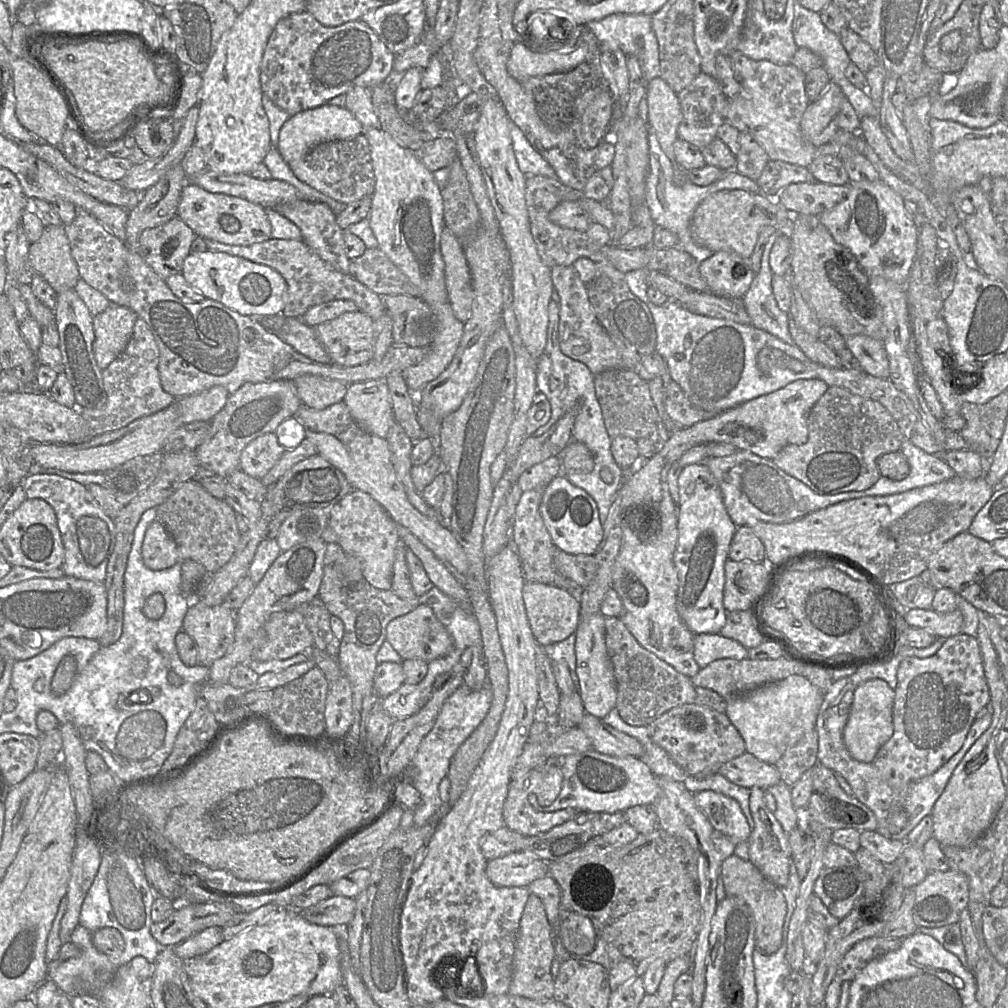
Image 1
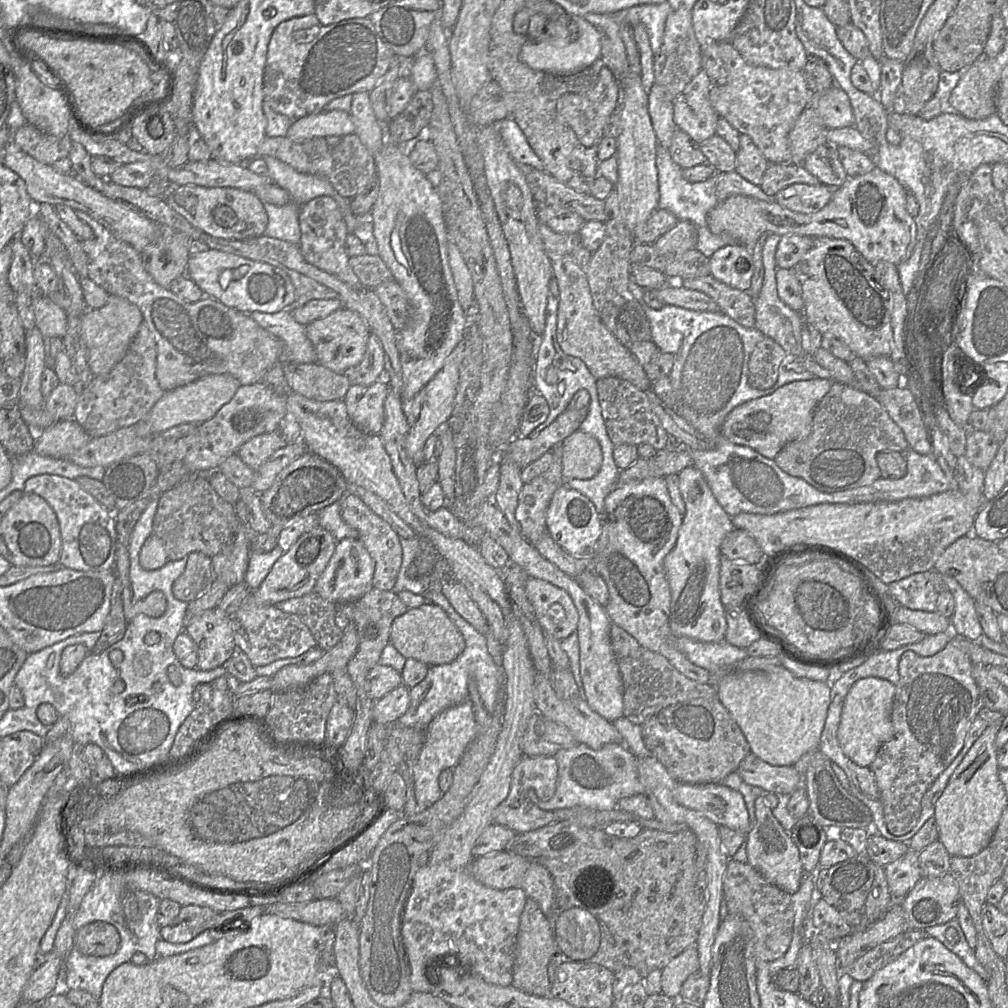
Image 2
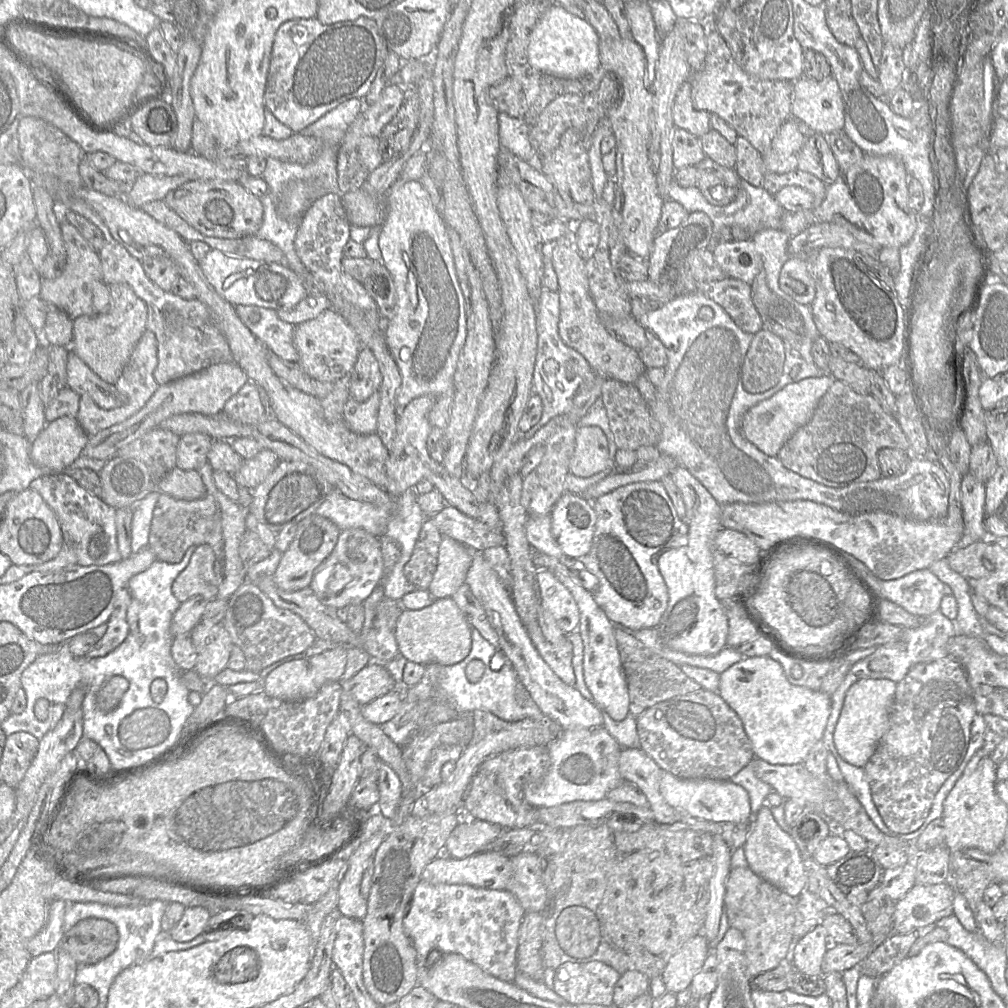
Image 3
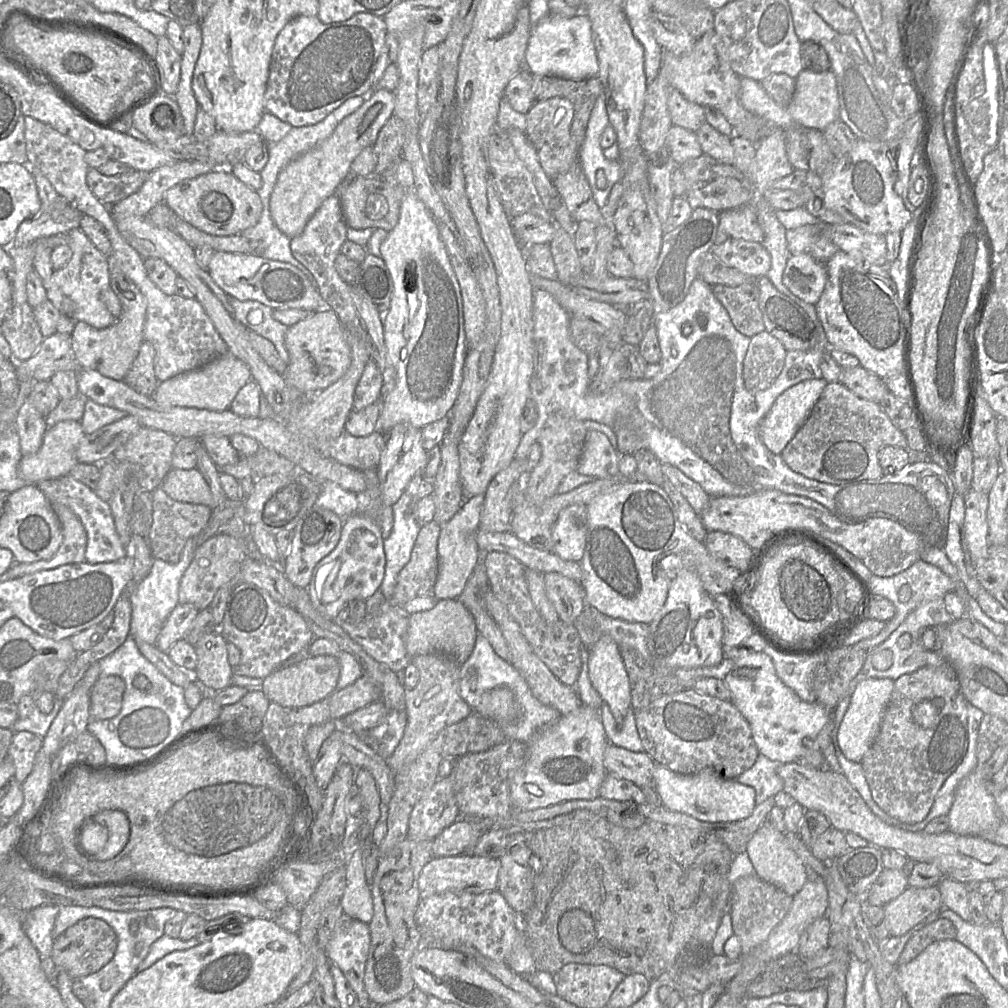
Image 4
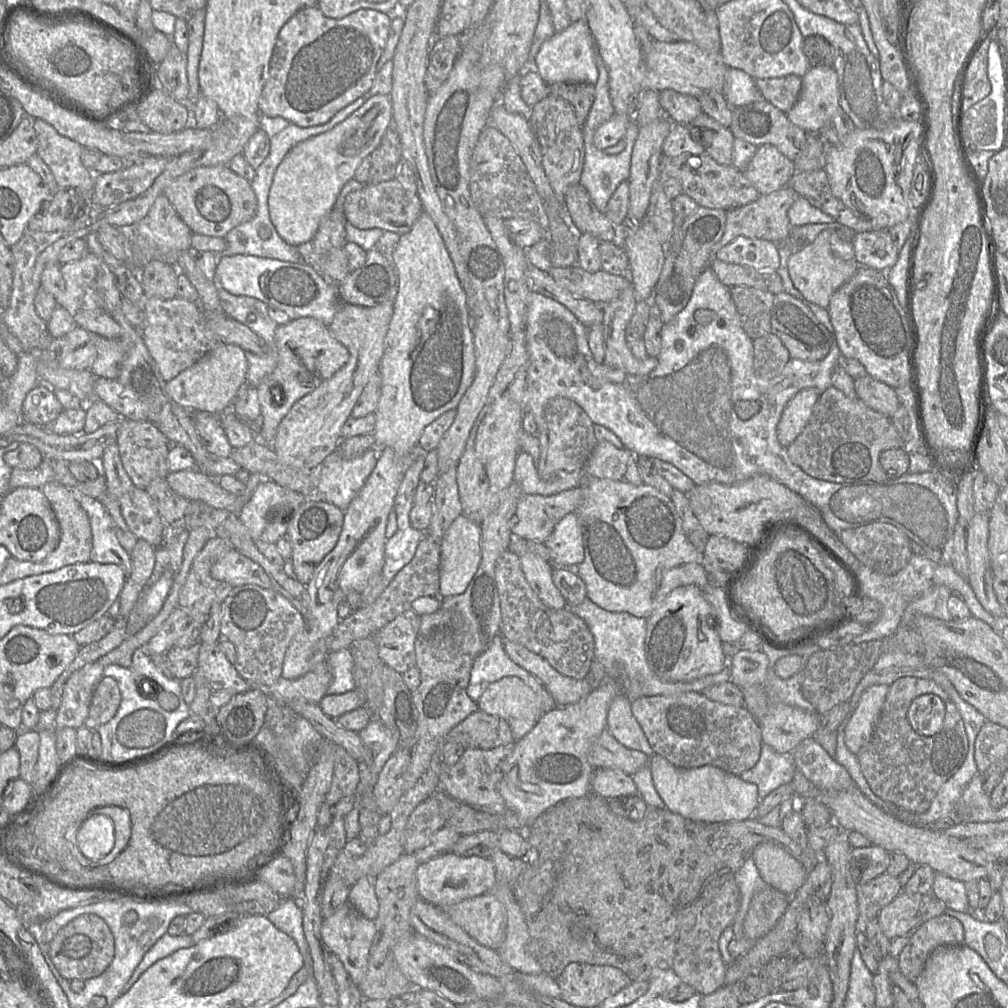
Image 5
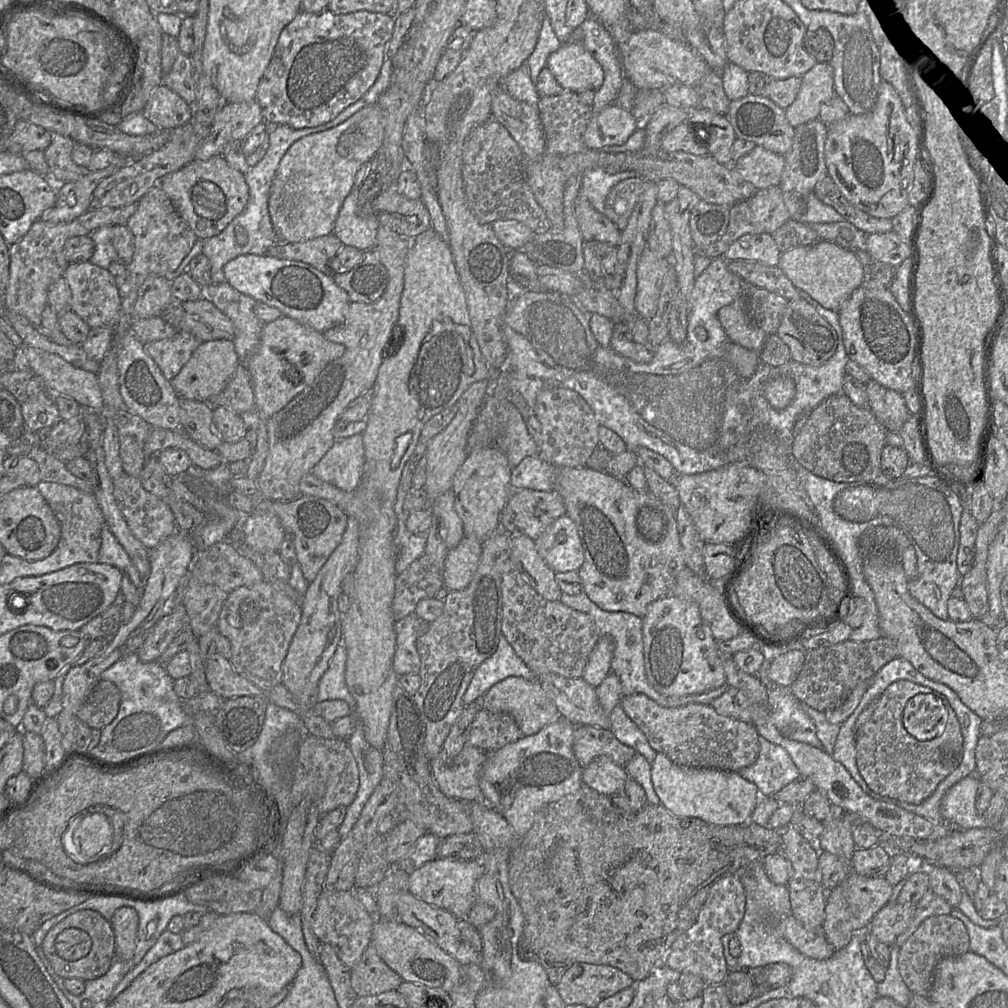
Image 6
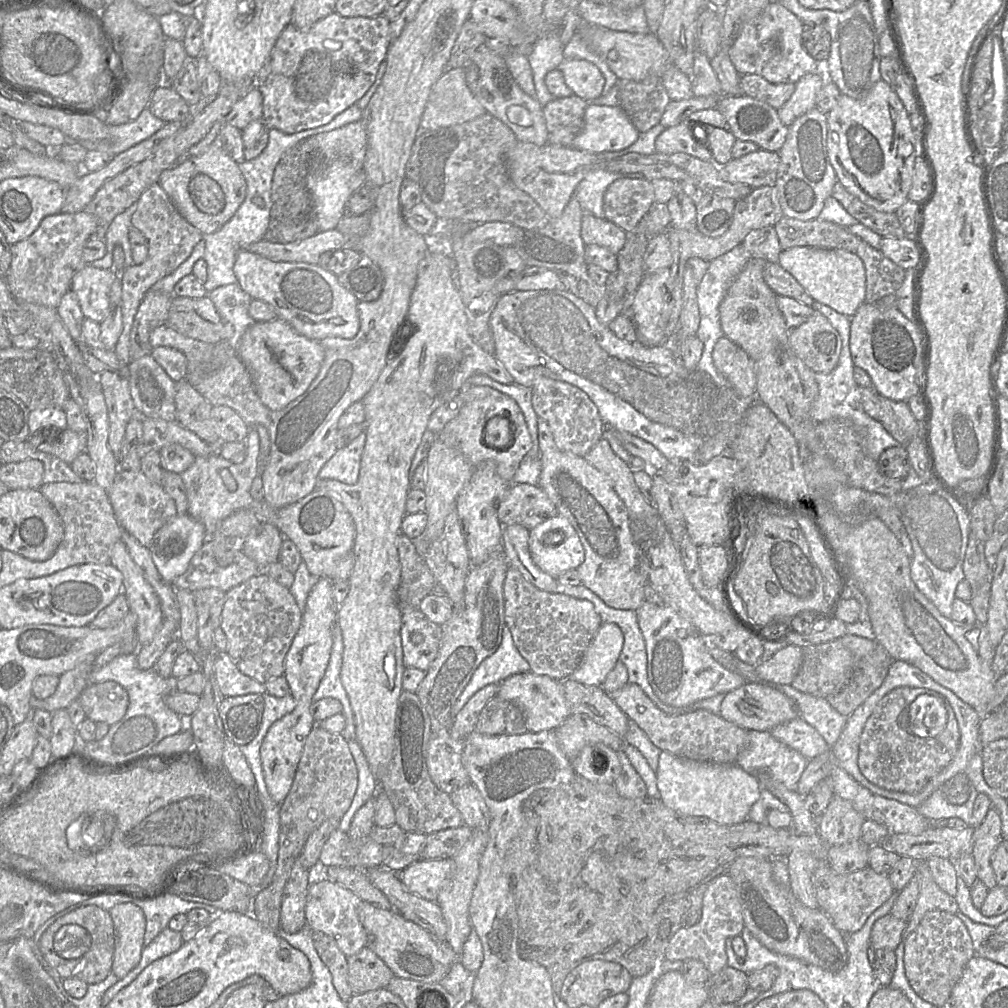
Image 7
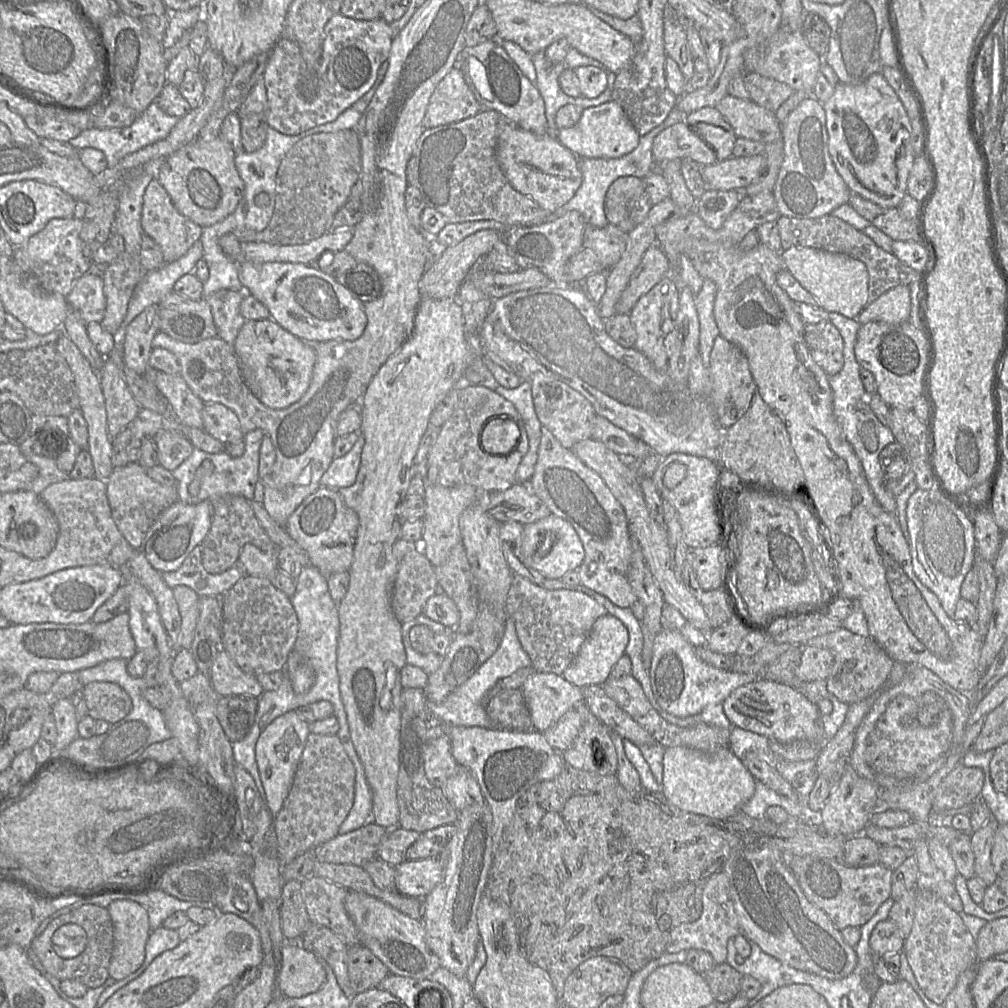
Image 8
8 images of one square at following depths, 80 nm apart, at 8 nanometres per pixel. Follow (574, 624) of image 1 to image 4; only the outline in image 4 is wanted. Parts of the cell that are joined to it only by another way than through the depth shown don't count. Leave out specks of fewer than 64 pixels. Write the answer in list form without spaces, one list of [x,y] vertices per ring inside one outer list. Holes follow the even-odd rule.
[[[557,572],[544,574],[545,591],[553,604],[558,619],[567,624],[575,624],[583,612],[586,601],[581,583]]]

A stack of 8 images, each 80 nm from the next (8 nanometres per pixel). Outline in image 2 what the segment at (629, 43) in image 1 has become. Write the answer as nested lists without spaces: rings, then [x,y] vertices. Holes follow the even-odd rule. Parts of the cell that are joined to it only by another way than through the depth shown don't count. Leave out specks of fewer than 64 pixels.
[[[665,1],[660,4],[640,4],[608,14],[589,13],[584,18],[598,29],[607,27],[609,23],[630,27],[644,24],[652,52],[656,56],[662,46],[666,19],[672,11],[669,2]]]

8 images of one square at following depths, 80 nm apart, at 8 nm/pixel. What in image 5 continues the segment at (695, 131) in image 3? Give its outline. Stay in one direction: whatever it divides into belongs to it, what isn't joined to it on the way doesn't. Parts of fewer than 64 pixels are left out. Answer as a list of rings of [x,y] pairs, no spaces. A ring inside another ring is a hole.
[[[665,89],[660,93],[660,105],[667,116],[675,124],[688,125],[703,111],[698,98]]]

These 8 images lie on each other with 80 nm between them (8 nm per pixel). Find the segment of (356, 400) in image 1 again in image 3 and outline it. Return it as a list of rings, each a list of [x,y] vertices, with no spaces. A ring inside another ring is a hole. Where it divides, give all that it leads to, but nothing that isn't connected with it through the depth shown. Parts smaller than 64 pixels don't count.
[[[379,390],[367,400],[358,402],[350,397],[344,405],[343,420],[347,427],[361,435],[373,434],[377,429]]]

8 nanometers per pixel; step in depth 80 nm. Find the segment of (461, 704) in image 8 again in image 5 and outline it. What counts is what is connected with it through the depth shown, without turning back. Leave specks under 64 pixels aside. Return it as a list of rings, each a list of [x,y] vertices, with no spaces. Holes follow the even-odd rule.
[[[497,635],[488,649],[479,655],[472,666],[467,694],[476,704],[489,684],[504,677],[518,677],[539,697],[542,710],[547,713],[557,706],[543,684],[530,672],[514,663],[504,650],[503,636]]]

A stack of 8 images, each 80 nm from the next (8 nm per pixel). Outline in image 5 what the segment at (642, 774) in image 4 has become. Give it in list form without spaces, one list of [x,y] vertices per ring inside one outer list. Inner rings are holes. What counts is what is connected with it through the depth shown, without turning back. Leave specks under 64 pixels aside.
[[[606,728],[592,744],[588,760],[594,768],[616,769],[630,776],[648,765],[650,757],[623,746]]]

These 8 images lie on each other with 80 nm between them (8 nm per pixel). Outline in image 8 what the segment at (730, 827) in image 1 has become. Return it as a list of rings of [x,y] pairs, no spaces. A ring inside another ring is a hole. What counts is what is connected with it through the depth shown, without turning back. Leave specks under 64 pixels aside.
[[[685,747],[665,748],[662,795],[679,809],[719,820],[728,820],[753,796],[756,780],[729,747],[713,754]]]

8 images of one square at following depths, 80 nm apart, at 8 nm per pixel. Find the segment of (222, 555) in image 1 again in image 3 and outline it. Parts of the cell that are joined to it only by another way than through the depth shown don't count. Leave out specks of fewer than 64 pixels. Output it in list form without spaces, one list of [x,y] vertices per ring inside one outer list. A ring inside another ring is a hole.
[[[207,489],[201,498],[194,500],[175,499],[160,492],[153,510],[148,548],[160,561],[179,563],[190,546],[207,543],[207,534],[212,530],[215,513],[215,500]]]

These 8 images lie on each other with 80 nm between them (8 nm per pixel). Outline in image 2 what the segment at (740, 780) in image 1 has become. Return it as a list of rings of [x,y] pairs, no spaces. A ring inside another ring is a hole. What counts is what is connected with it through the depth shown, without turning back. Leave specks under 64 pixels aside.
[[[751,752],[742,760],[735,772],[745,783],[759,787],[764,793],[791,795],[803,785],[803,776],[793,765],[770,765]]]

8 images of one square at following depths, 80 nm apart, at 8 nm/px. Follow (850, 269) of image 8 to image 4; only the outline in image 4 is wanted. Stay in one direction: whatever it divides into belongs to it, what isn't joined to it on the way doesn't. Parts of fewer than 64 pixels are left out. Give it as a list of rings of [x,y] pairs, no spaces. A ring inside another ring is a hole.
[[[808,253],[791,255],[782,280],[796,297],[815,306],[825,289],[827,270]]]

